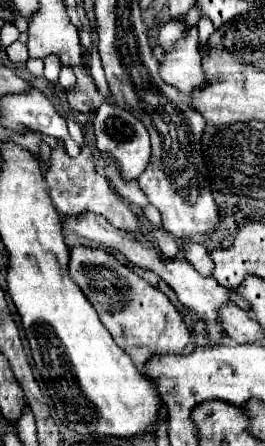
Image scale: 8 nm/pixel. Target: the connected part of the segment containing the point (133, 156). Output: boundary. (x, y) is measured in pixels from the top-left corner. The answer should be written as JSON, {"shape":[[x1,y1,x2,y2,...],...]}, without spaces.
{"shape":[[108,102,100,104,96,108,92,124,94,124,96,148,118,164,120,176,124,180,138,178,144,172,144,166,148,164,148,158,150,158,150,136,148,136,144,124,136,116,132,116,132,112,116,106,116,104,108,104]]}

